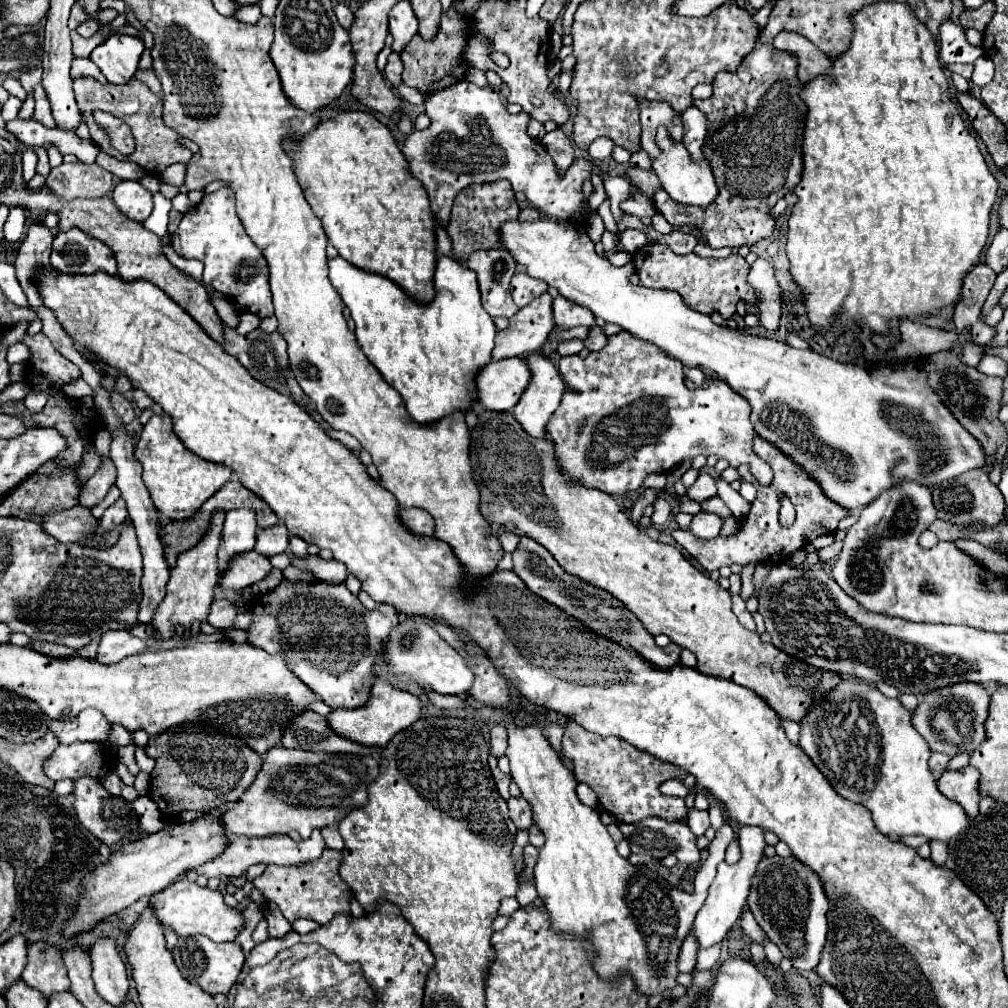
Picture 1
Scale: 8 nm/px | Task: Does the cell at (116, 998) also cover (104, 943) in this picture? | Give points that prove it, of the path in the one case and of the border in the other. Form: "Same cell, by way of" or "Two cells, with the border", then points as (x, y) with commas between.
Same cell, by way of (107, 988)

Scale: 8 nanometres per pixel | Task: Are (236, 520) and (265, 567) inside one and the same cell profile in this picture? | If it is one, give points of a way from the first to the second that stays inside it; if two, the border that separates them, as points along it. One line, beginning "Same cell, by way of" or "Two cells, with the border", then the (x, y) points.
Two cells, with the border (220, 575), (226, 573), (231, 562), (238, 555), (243, 555), (243, 552), (254, 549)

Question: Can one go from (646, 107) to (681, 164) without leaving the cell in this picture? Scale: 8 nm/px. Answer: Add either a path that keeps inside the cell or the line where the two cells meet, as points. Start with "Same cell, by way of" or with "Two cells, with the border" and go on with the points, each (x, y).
Two cells, with the border (656, 160), (661, 155), (661, 149), (658, 143), (656, 143), (656, 135), (660, 127), (665, 127), (668, 130), (669, 136), (674, 141), (681, 141)

